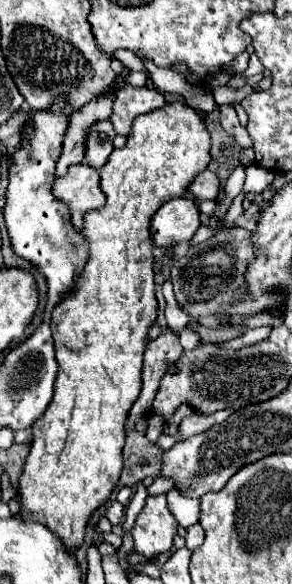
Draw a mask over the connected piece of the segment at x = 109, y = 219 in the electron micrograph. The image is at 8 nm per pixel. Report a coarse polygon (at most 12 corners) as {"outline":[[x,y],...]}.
{"outline":[[182,103],[138,115],[52,311],[54,397],[22,519],[66,551],[122,473],[156,321],[152,215],[210,163]]}

